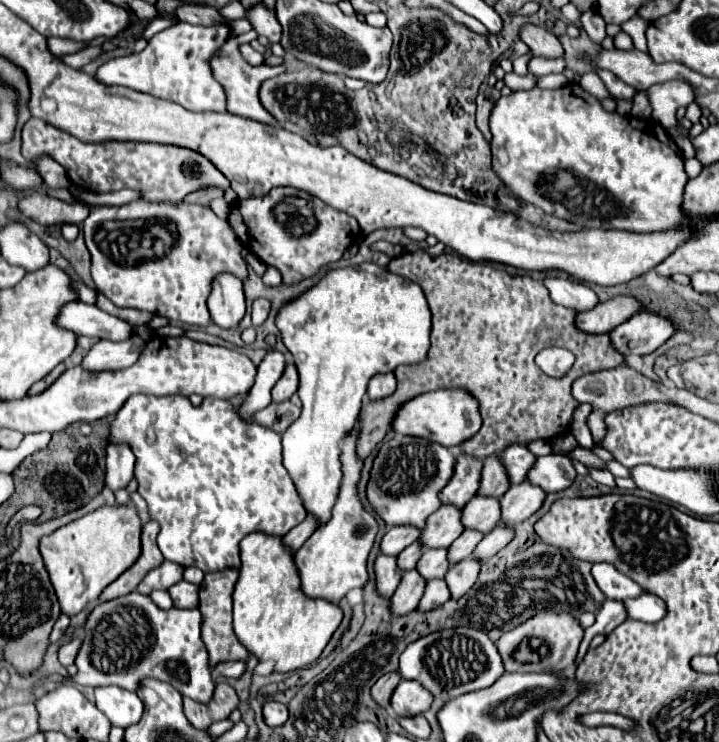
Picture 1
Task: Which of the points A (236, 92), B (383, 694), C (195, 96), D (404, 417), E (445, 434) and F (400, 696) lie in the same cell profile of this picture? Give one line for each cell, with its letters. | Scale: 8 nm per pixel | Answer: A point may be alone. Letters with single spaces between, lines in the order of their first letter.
A
B
C
D E
F

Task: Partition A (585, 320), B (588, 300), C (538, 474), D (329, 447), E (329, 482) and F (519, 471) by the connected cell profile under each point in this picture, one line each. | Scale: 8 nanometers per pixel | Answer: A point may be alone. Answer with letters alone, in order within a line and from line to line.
A
B
C
D E
F

